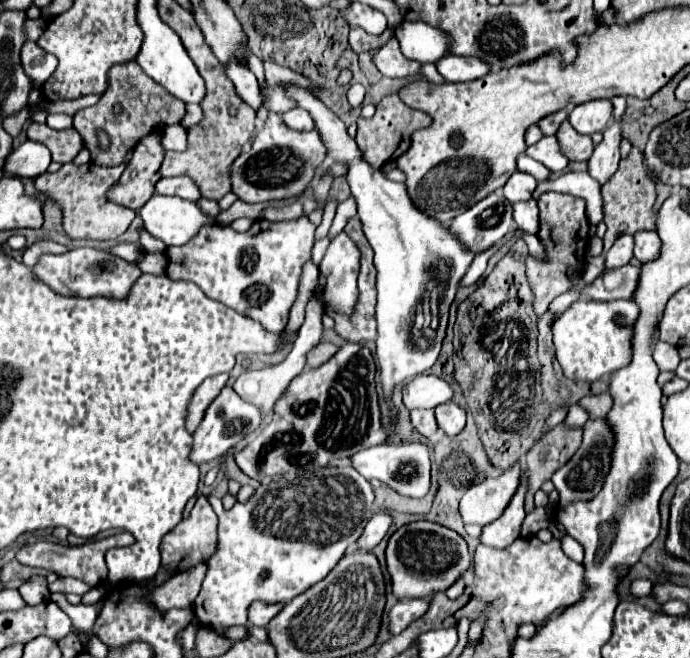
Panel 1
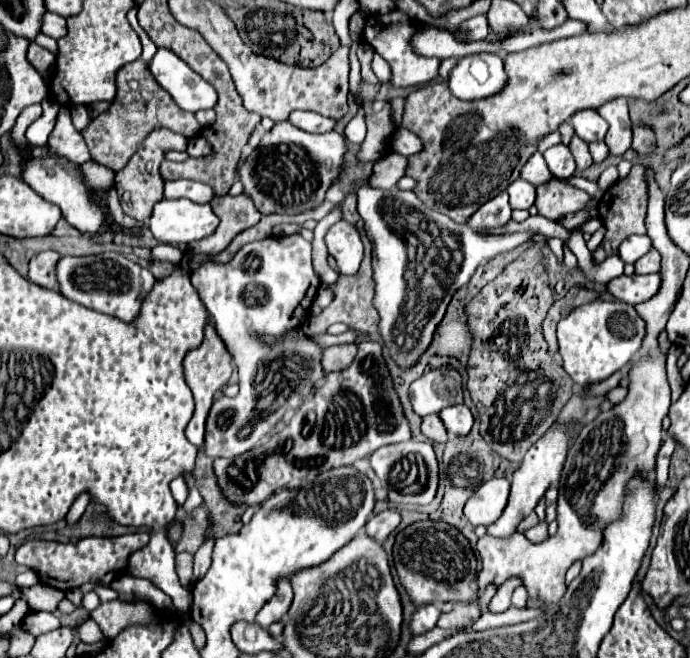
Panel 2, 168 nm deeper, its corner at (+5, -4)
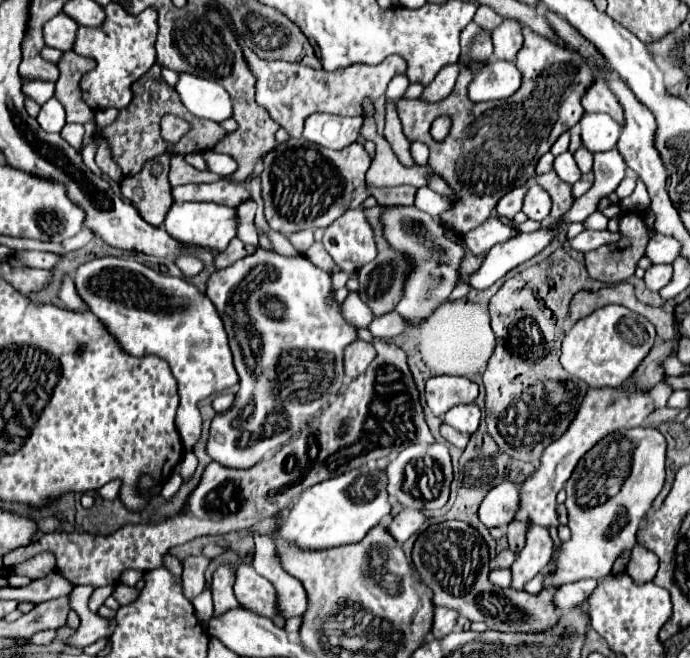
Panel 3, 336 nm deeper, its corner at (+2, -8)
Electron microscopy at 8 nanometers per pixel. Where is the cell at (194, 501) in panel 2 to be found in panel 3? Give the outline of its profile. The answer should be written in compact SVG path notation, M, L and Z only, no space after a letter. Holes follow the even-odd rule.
M185 450L183 460L181 460L179 468L175 468L175 472L177 472L185 482L189 482L191 476L195 474L195 468L197 468L197 458L195 458L193 450Z

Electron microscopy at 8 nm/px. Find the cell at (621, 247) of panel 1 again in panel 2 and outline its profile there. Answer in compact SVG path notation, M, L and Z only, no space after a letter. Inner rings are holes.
M630 236L620 244L620 258L628 264L634 264L640 256L652 250L652 240L648 236Z

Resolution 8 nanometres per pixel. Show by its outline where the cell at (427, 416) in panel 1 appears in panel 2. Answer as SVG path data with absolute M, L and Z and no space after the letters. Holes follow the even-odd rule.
M430 414L430 416L424 418L424 422L422 422L422 434L428 440L432 440L432 442L442 442L444 444L448 440L446 428L444 428L444 424L442 424L442 420L440 420L438 414Z

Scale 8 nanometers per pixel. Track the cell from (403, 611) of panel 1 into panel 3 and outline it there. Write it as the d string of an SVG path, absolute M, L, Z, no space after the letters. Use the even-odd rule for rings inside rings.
M435 608L433 614L433 626L431 626L431 634L433 638L443 638L449 632L453 632L455 628L455 620L457 620L457 612L451 608Z

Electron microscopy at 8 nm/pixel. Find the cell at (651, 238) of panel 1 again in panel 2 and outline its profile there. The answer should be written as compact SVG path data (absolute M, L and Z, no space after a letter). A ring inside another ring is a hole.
M650 250L634 266L636 266L636 274L652 274L652 272L658 272L660 270L660 254L656 250Z

